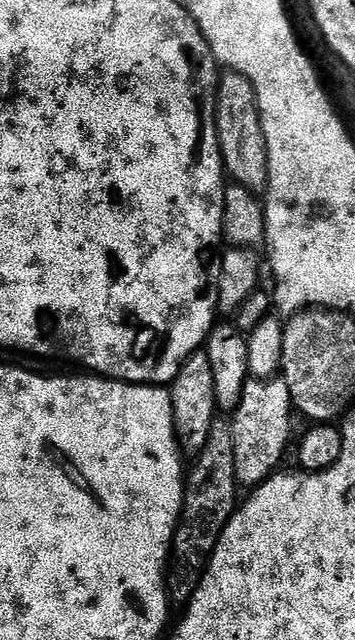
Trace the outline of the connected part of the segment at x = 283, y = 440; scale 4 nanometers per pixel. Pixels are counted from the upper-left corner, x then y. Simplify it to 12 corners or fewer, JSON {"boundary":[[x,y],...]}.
{"boundary":[[255,377],[231,414],[238,486],[282,468],[294,440],[291,387]]}

